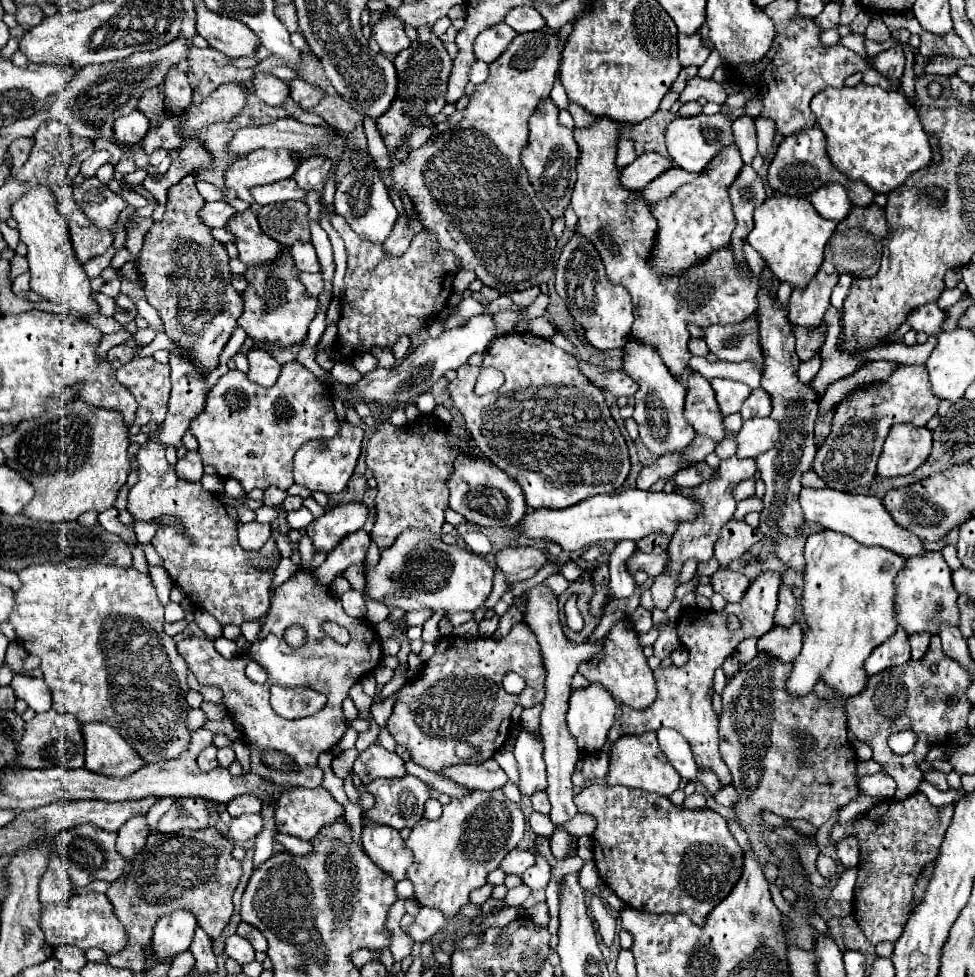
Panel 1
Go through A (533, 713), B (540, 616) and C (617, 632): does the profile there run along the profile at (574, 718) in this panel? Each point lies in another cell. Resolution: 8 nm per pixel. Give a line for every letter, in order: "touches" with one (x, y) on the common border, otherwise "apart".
A: apart
B: touches (567, 724)
C: touches (607, 691)

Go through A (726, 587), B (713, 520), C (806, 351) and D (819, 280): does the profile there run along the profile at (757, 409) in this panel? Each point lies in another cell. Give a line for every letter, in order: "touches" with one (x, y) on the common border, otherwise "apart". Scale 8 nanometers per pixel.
A: apart
B: apart
C: apart
D: apart

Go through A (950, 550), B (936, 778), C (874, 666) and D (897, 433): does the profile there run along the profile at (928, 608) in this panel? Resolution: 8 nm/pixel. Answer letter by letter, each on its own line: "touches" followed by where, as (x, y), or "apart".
A: touches (945, 561)
B: apart
C: touches (904, 629)
D: apart

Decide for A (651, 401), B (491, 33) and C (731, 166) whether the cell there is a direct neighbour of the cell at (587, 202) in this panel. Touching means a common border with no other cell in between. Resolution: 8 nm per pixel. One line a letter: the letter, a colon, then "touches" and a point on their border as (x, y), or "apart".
A: touches (658, 352)
B: apart
C: touches (652, 245)

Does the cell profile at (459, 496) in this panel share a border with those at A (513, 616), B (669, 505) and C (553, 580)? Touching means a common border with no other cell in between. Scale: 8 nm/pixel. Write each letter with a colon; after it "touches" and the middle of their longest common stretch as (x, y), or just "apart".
A: apart
B: touches (521, 519)
C: apart

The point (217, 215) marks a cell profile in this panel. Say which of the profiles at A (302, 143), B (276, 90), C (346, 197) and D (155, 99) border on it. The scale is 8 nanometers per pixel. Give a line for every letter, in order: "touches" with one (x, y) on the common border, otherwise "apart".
A: apart
B: apart
C: apart
D: apart

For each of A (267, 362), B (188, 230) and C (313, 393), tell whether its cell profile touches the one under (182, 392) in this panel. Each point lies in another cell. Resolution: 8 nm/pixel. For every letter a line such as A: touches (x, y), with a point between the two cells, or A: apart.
A: apart
B: touches (193, 366)
C: touches (200, 409)

